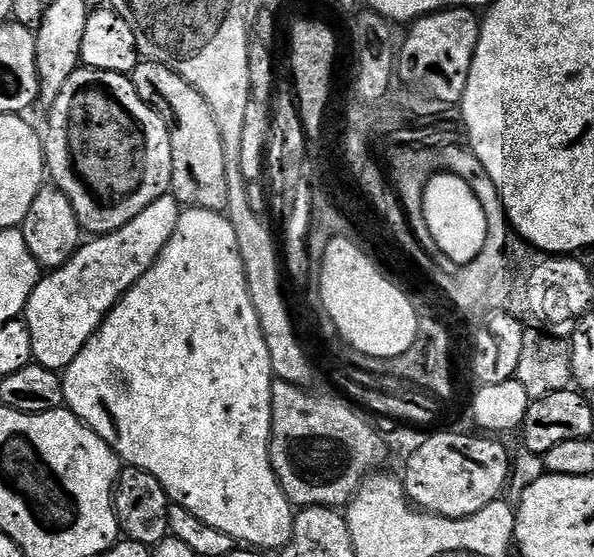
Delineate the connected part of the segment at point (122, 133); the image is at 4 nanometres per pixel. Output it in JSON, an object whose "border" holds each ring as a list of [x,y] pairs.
{"border":[[[80,66],[72,74],[72,78],[68,78],[68,82],[64,82],[64,90],[60,90],[60,98],[56,98],[56,102],[49,105],[48,112],[50,112],[50,121],[46,124],[46,132],[44,128],[46,170],[53,187],[62,191],[68,198],[68,202],[72,202],[72,210],[76,210],[78,225],[81,226],[83,233],[105,234],[120,230],[128,222],[132,222],[132,218],[140,215],[145,208],[152,206],[152,202],[156,202],[161,196],[170,192],[174,171],[172,170],[172,142],[168,134],[168,126],[164,122],[164,118],[160,118],[160,114],[156,110],[152,110],[152,106],[148,106],[144,102],[144,98],[140,98],[129,75],[121,72],[101,72],[95,68]]]}

